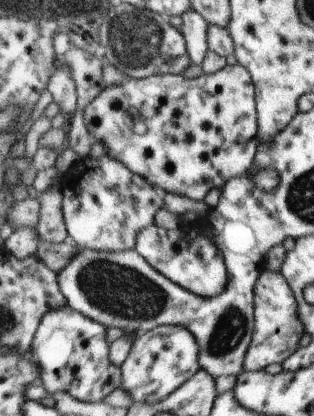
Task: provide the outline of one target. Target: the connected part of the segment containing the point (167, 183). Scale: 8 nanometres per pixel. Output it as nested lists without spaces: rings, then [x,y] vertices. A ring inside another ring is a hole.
[[[238,63],[191,79],[169,74],[141,79],[124,77],[120,84],[104,87],[85,108],[85,123],[91,136],[105,148],[107,156],[123,160],[132,173],[139,172],[139,176],[165,194],[178,194],[199,202],[205,190],[220,189],[229,179],[239,176],[247,176],[261,192],[271,192],[279,184],[275,170],[257,164],[254,84],[247,69]]]

